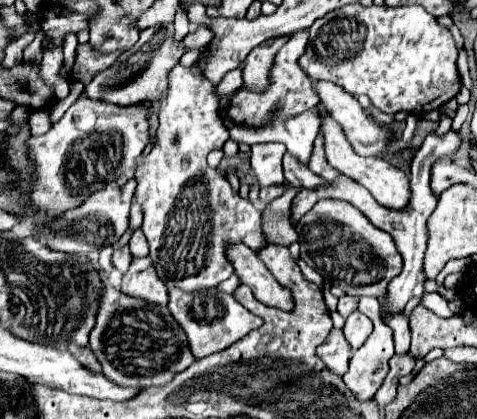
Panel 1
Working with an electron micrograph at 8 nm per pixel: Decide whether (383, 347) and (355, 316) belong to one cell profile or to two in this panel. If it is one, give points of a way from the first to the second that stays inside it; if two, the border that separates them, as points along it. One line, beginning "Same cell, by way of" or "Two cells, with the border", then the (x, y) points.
Two cells, with the border (351, 354), (354, 354), (364, 345), (366, 339), (370, 337), (373, 331), (371, 319), (358, 310)

